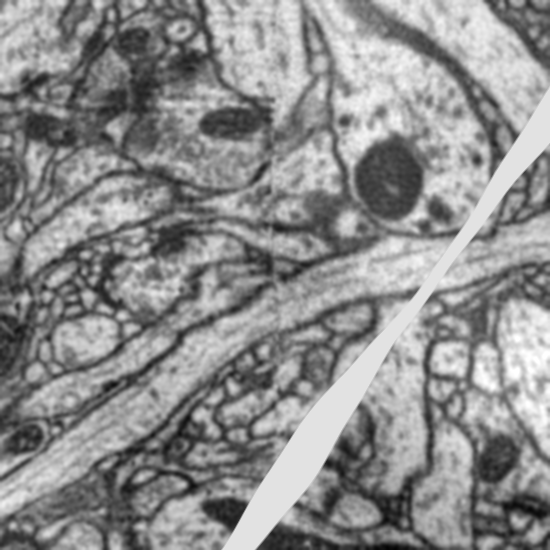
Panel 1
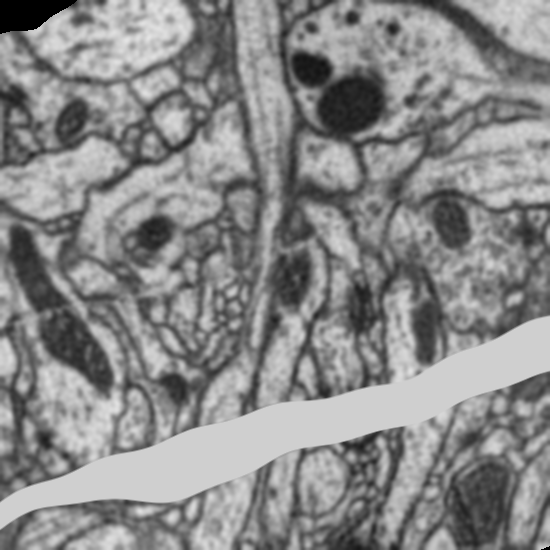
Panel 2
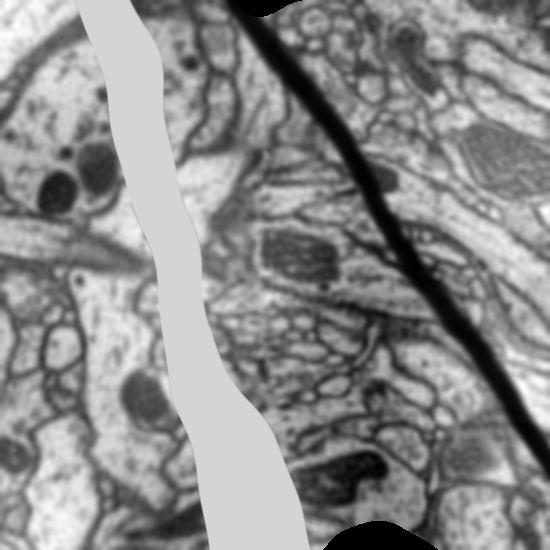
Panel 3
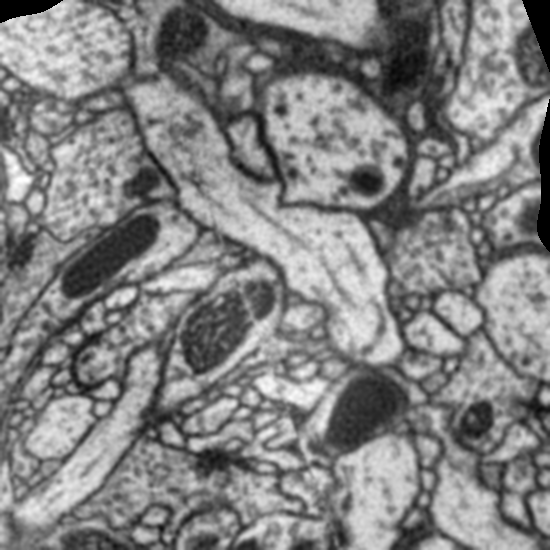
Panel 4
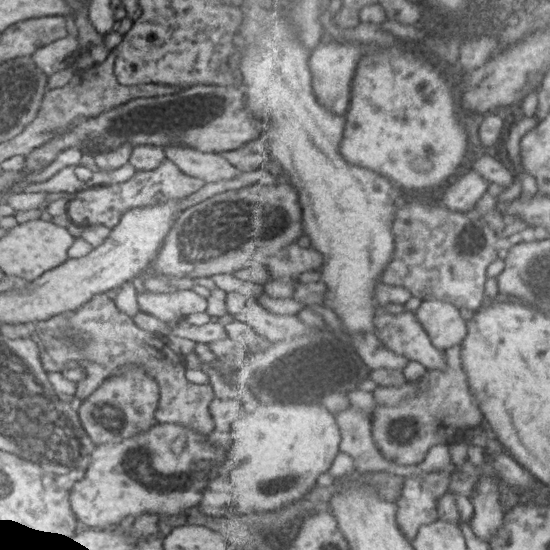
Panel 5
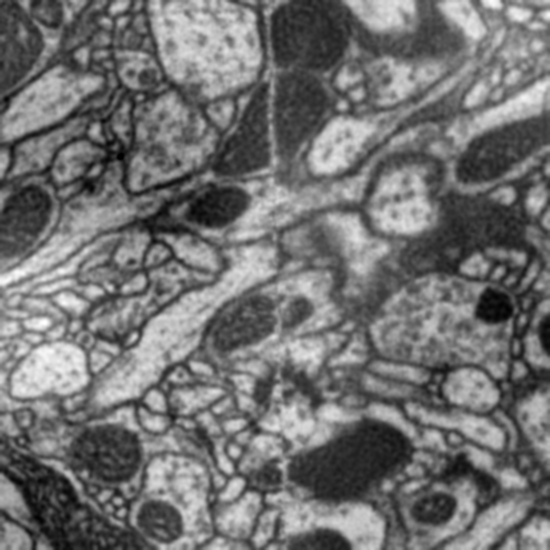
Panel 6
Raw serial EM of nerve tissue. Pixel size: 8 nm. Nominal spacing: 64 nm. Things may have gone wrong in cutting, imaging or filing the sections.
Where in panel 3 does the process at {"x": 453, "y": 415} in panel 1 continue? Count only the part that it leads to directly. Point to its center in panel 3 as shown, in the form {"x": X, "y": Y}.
{"x": 65, "y": 403}

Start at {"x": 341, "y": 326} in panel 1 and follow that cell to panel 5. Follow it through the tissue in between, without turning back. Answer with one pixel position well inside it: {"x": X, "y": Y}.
{"x": 289, "y": 262}

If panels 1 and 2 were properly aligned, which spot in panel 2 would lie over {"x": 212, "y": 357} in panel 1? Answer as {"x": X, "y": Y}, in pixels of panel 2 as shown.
{"x": 246, "y": 331}

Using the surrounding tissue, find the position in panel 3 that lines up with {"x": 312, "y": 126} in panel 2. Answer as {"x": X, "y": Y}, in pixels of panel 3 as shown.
{"x": 105, "y": 212}

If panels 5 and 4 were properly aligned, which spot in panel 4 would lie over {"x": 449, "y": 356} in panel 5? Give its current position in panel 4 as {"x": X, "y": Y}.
{"x": 479, "y": 338}

